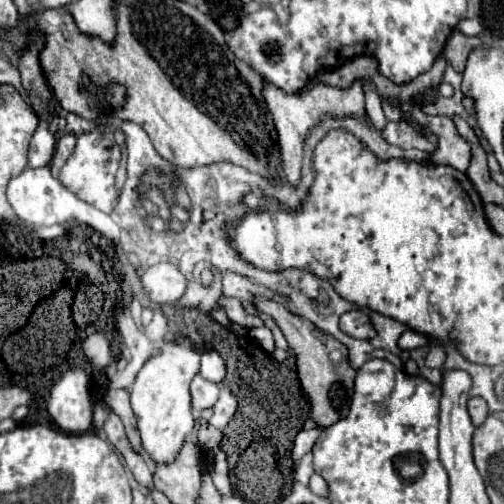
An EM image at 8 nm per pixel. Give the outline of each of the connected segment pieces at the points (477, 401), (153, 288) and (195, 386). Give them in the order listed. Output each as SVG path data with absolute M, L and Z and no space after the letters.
M471 397L467 407L469 407L469 415L471 415L471 421L473 421L475 427L479 427L479 425L485 421L485 417L489 415L487 403L485 403L481 397Z
M157 263L151 265L141 273L141 283L145 295L151 299L155 305L171 305L175 303L187 285L187 279L179 269L171 263Z
M195 375L191 381L191 397L193 397L193 411L199 415L203 409L213 407L219 397L219 385L213 381Z

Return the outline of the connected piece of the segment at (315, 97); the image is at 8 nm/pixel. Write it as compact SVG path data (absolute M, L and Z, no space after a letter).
M317 75L313 79L313 85L309 89L297 91L297 93L287 93L279 87L275 87L271 81L263 81L263 99L267 103L267 109L273 117L275 129L277 129L277 139L279 139L279 153L281 153L281 163L283 163L283 173L289 183L297 185L299 183L299 169L301 169L301 157L303 157L303 139L305 133L321 119L325 113L333 113L337 117L343 115L363 115L365 113L365 95L363 95L363 83L355 79L347 89L341 87L331 87L325 85Z

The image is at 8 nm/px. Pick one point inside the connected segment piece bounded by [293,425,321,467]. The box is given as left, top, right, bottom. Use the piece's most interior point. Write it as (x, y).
(304, 441)

